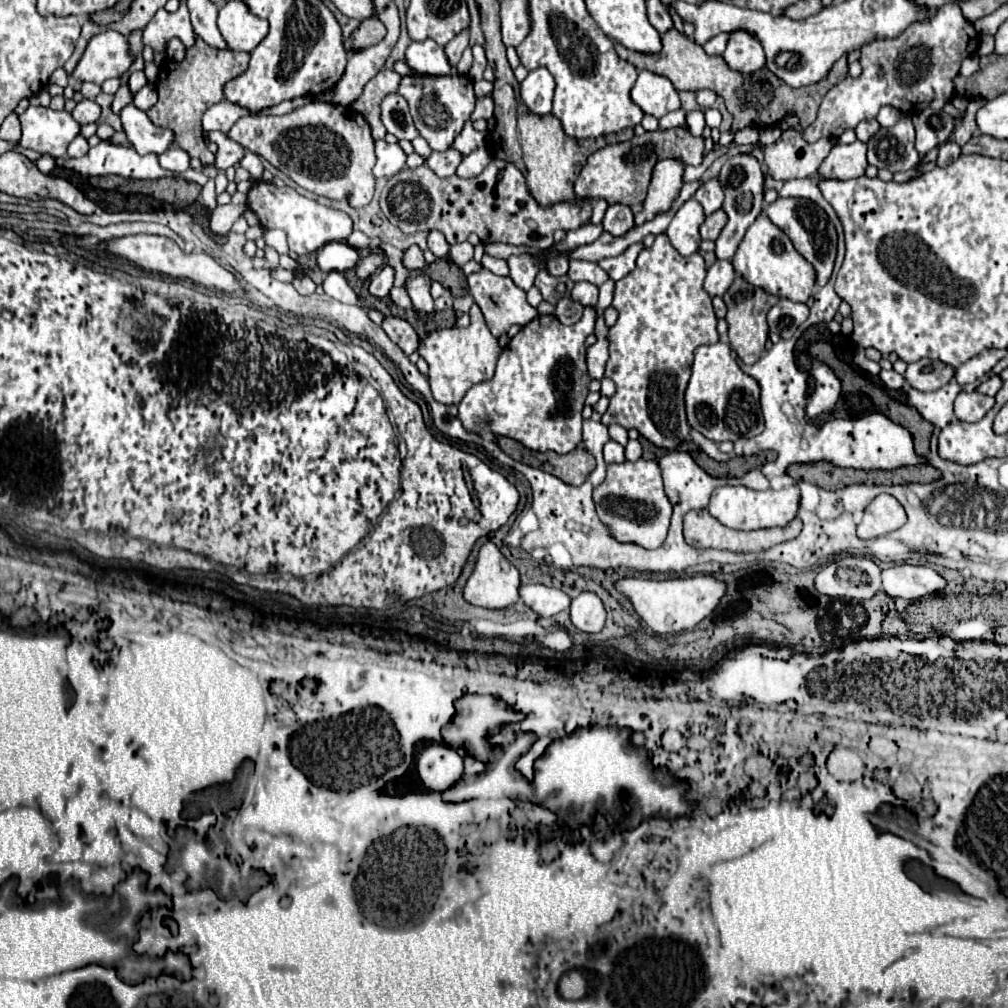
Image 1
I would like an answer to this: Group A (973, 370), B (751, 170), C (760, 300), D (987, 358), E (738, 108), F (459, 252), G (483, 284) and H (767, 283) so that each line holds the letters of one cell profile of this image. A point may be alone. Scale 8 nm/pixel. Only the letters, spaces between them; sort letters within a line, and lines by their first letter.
A D
B
C
E
F
G
H

